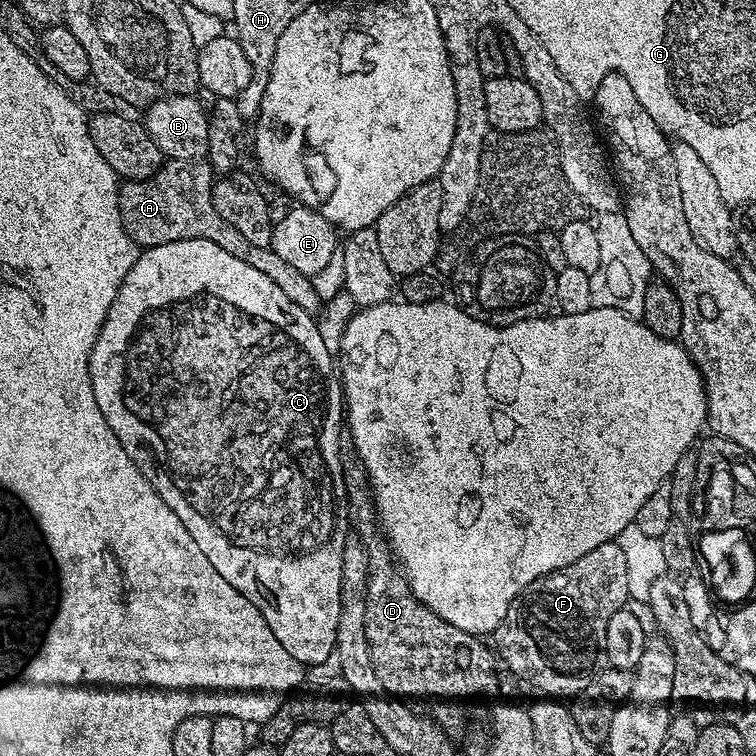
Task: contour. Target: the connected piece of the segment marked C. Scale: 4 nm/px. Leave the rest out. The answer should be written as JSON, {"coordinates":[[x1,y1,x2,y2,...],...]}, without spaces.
{"coordinates":[[190,238,186,241,167,242,165,245,158,245,153,248,145,247,141,251,140,256,134,262,134,266,130,266,130,274,126,274,122,286,118,286,118,294,106,314,106,322,102,322,102,330,90,350,90,358,88,359,88,373,90,374,90,386,94,390,94,402,98,402,98,410,102,410,102,418,106,418,110,430,114,430,122,450,126,450,126,454,130,454,130,458,136,463,141,474,150,482,150,486,154,486,154,490,162,498,162,502,166,502,166,506,170,506,170,510,174,510,174,514,178,514,182,526,186,526,186,530,190,530,190,538,194,538,198,550,202,550,202,554,206,554,210,566,214,566,214,570,218,570,218,574,222,574,222,578,226,582,230,582,230,586,234,586,234,590,238,590,238,594,250,598,250,602,254,602,254,606,258,606,258,610,262,614,262,618,266,618,266,626,270,626,274,638,278,638,278,642,282,642,283,648,299,664,305,666,324,664,327,660,331,661,333,659,335,632,338,630,340,591,342,590,343,546,350,531,350,501,348,487,344,485,344,461,342,451,340,452,340,432,342,436,342,421,346,416,344,397,333,353,332,356,328,353,328,344,324,341,323,335,325,336,325,333,314,319,314,316,307,313,306,310,302,310,301,306,296,306,294,302,290,302,286,295,278,290,278,286,267,278,266,274,254,270,254,267,247,262,234,258,234,256,230,255,230,252,222,250,221,246,213,242,201,238]]}

